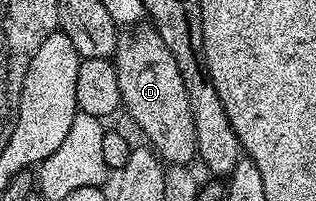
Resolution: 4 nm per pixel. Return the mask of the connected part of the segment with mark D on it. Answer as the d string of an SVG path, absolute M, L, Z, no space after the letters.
M142 22L136 26L129 26L118 35L117 49L113 51L111 61L115 70L118 72L119 94L124 111L129 111L129 116L135 123L141 127L141 132L146 136L148 143L154 152L161 157L162 161L169 166L189 166L197 160L197 143L195 142L195 118L191 114L191 102L187 98L187 86L183 86L183 74L179 74L179 66L175 66L175 58L171 58L171 50L167 50L167 46L163 42L163 38L159 38L156 28L148 23Z

